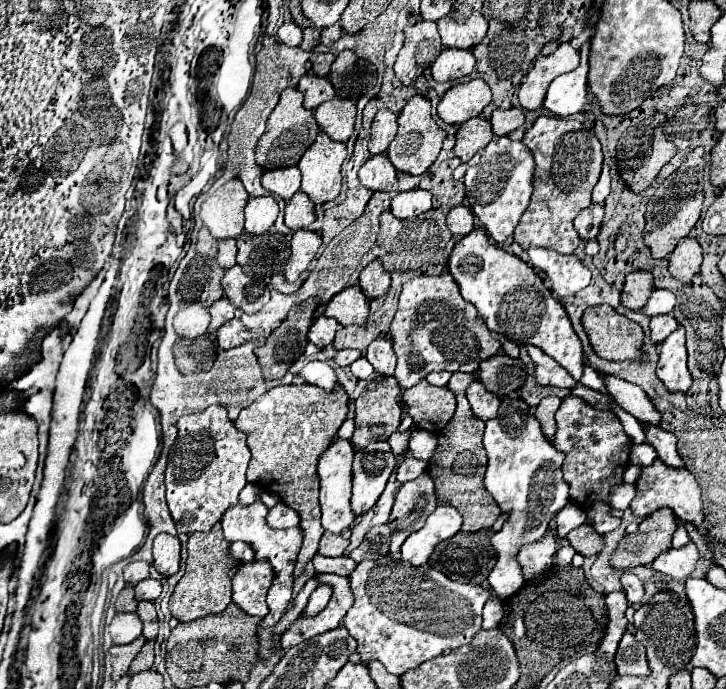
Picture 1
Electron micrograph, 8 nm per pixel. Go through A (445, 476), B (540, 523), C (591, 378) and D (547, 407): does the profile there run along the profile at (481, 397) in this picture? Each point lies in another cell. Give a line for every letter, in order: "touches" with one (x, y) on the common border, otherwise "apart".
A: touches (470, 404)
B: touches (497, 411)
C: apart
D: apart

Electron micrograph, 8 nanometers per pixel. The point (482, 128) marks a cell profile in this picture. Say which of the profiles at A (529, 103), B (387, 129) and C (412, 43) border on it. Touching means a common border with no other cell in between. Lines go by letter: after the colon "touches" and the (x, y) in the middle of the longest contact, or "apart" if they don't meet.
A: apart
B: apart
C: apart

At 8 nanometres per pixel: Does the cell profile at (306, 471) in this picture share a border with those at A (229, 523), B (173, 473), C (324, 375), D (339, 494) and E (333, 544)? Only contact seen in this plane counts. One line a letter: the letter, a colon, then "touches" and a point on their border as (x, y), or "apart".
A: touches (298, 551)
B: touches (247, 446)
C: touches (318, 386)
D: touches (319, 483)
E: touches (319, 541)

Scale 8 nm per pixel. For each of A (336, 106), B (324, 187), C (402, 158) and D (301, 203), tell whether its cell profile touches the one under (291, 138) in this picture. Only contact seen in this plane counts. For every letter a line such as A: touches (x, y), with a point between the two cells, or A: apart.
A: touches (316, 120)
B: touches (308, 147)
C: apart
D: apart

